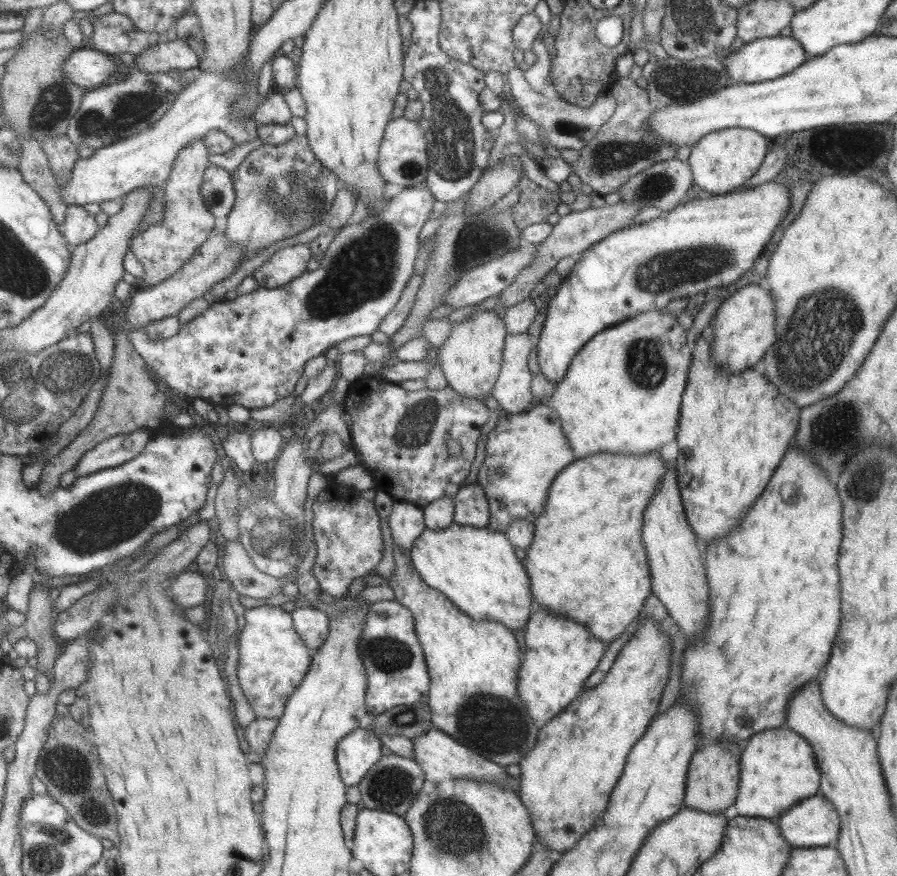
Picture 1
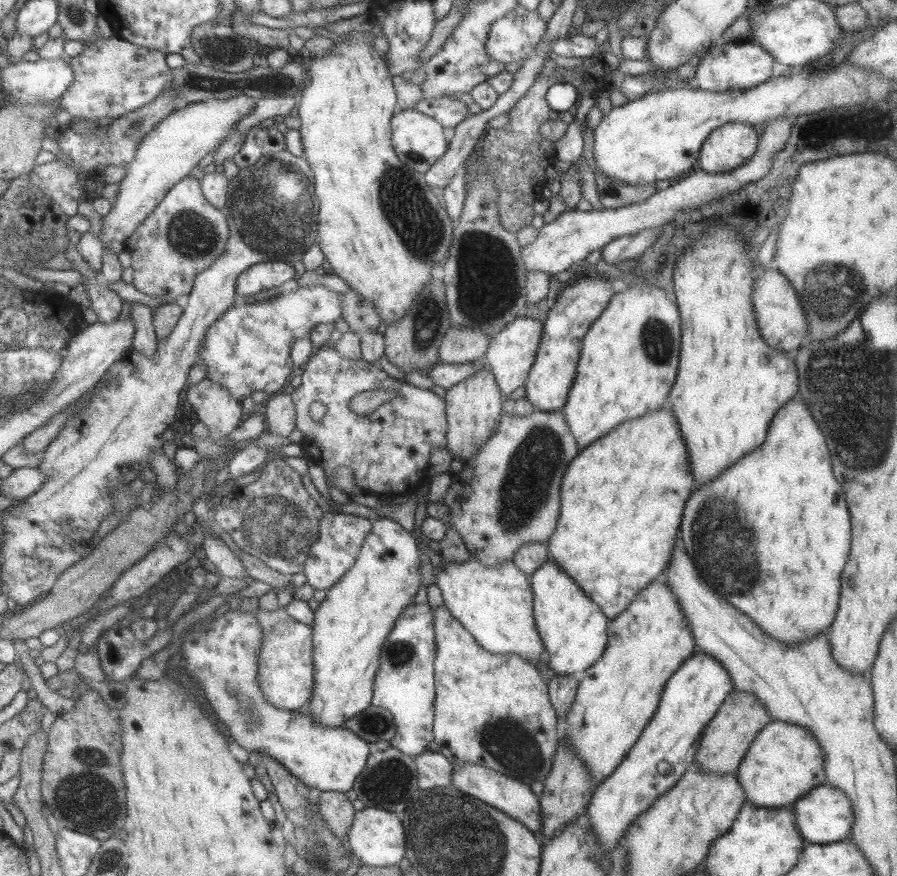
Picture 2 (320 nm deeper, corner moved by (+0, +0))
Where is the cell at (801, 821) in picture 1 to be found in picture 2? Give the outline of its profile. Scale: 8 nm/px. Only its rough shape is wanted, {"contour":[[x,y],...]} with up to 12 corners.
{"contour":[[823,783],[794,802],[805,842],[847,840],[854,819],[847,795]]}

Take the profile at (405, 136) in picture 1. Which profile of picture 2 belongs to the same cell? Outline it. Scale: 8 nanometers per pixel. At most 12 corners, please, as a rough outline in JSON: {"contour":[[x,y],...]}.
{"contour":[[414,109],[390,120],[395,155],[424,173],[448,149],[441,123]]}

